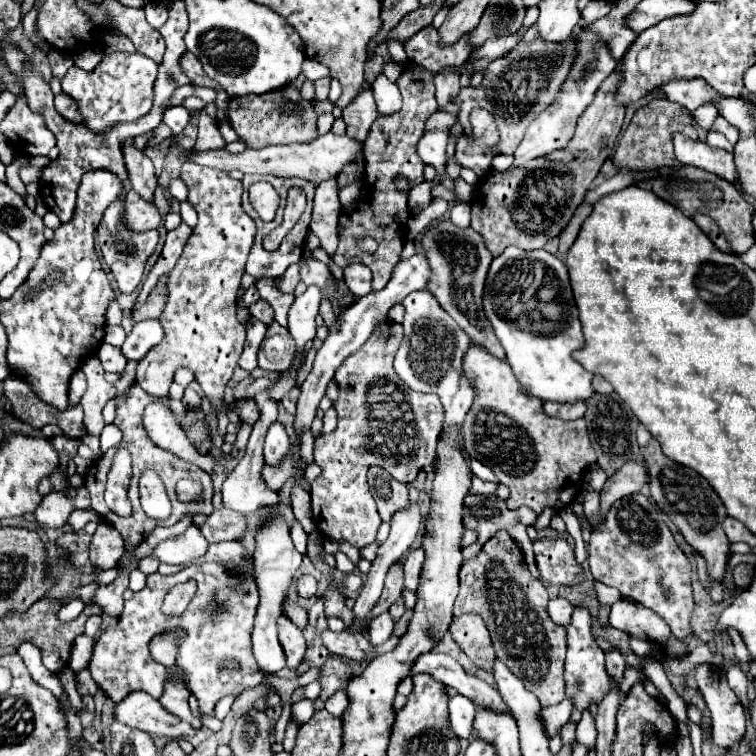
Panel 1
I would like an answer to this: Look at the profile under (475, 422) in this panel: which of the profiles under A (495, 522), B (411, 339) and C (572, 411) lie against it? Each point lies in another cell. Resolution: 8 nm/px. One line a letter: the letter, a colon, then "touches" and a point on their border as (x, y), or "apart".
A: touches (509, 507)
B: touches (470, 385)
C: touches (558, 417)

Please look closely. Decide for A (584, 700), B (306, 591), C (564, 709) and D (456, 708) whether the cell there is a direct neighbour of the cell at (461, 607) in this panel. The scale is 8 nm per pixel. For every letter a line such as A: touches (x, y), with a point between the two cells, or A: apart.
A: touches (563, 661)
B: apart
C: touches (554, 704)
D: apart

